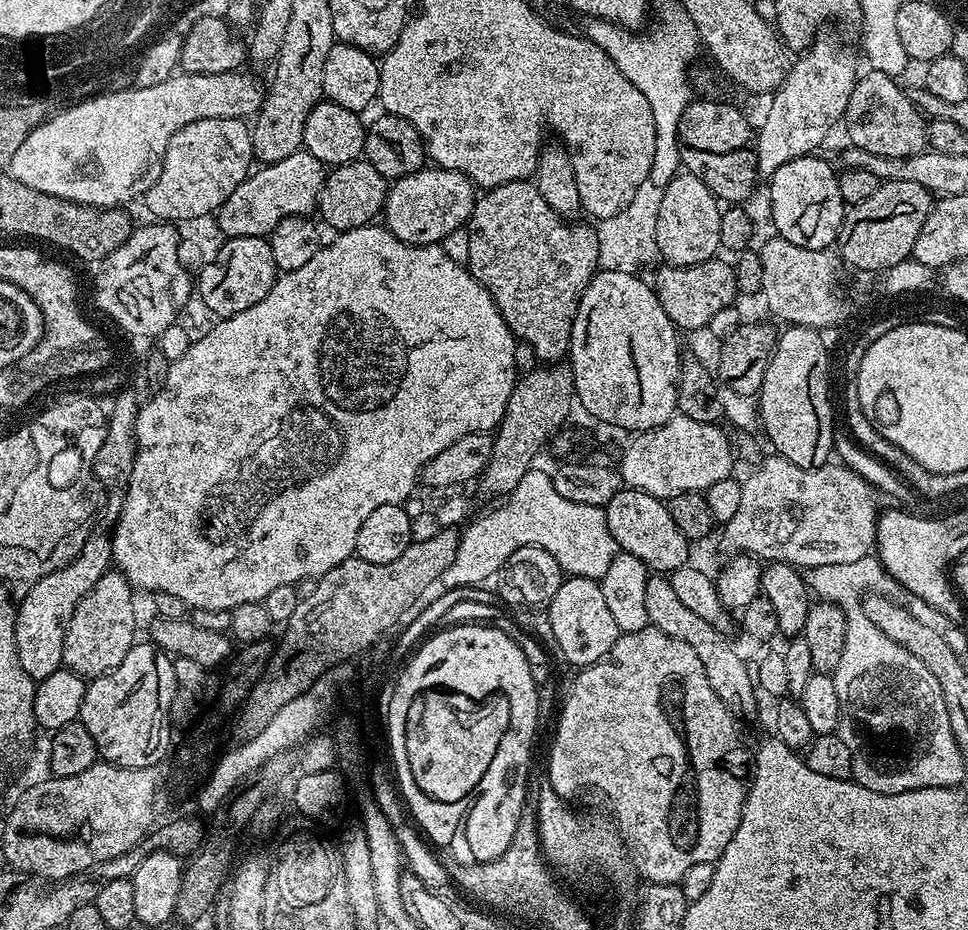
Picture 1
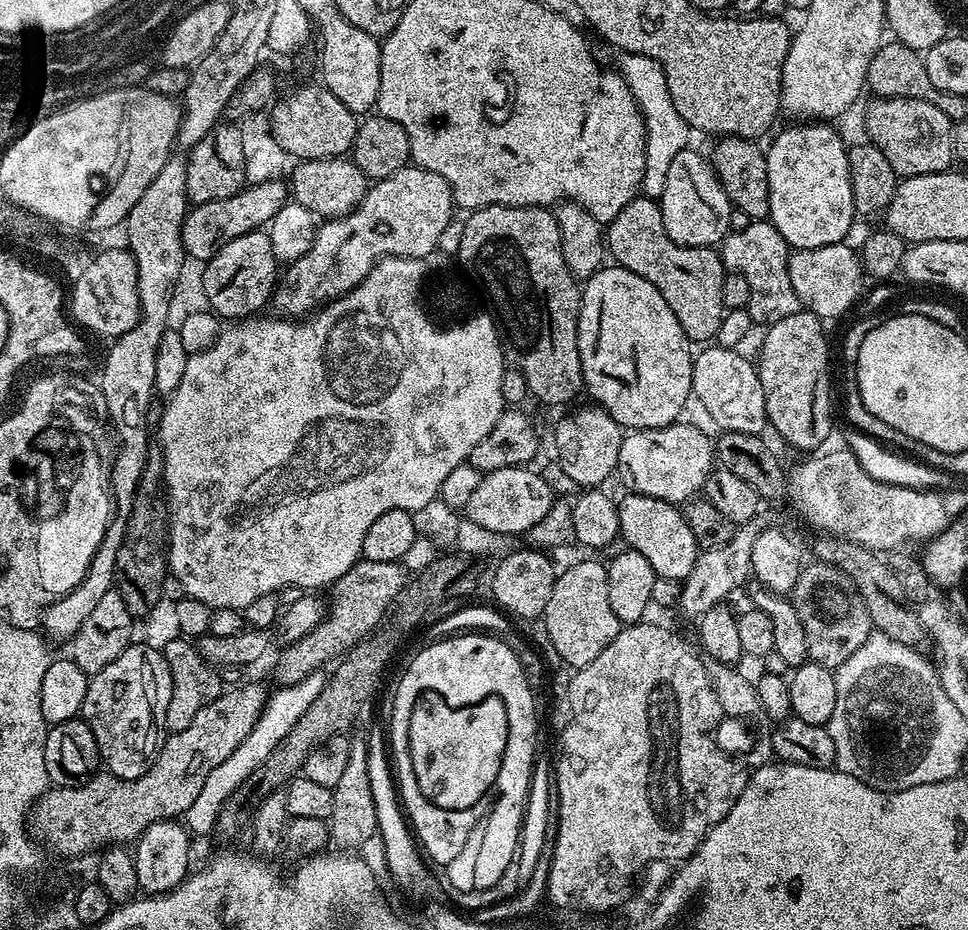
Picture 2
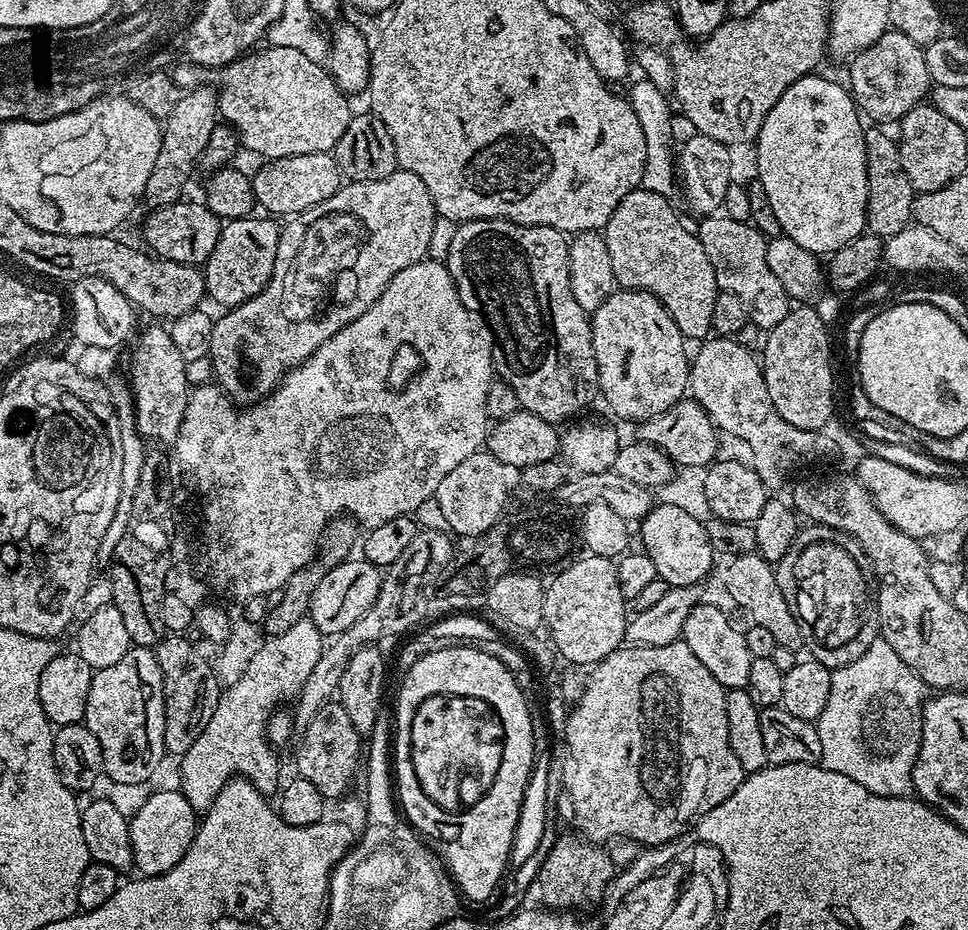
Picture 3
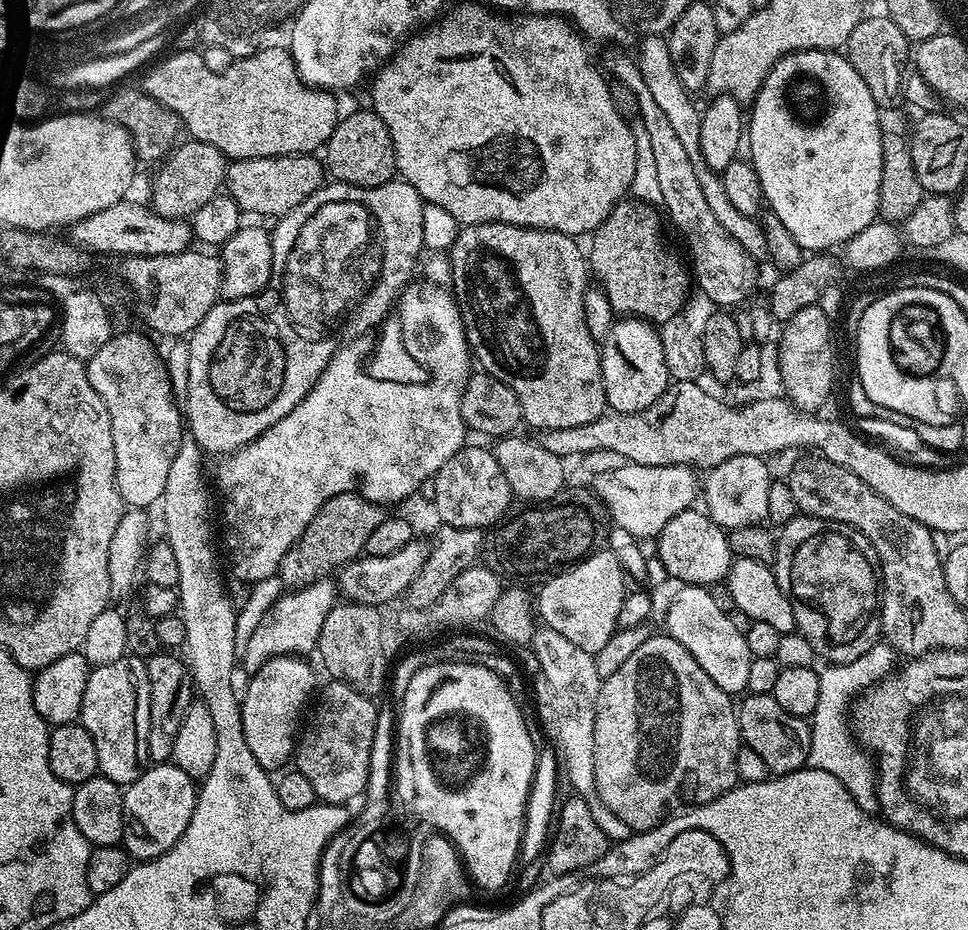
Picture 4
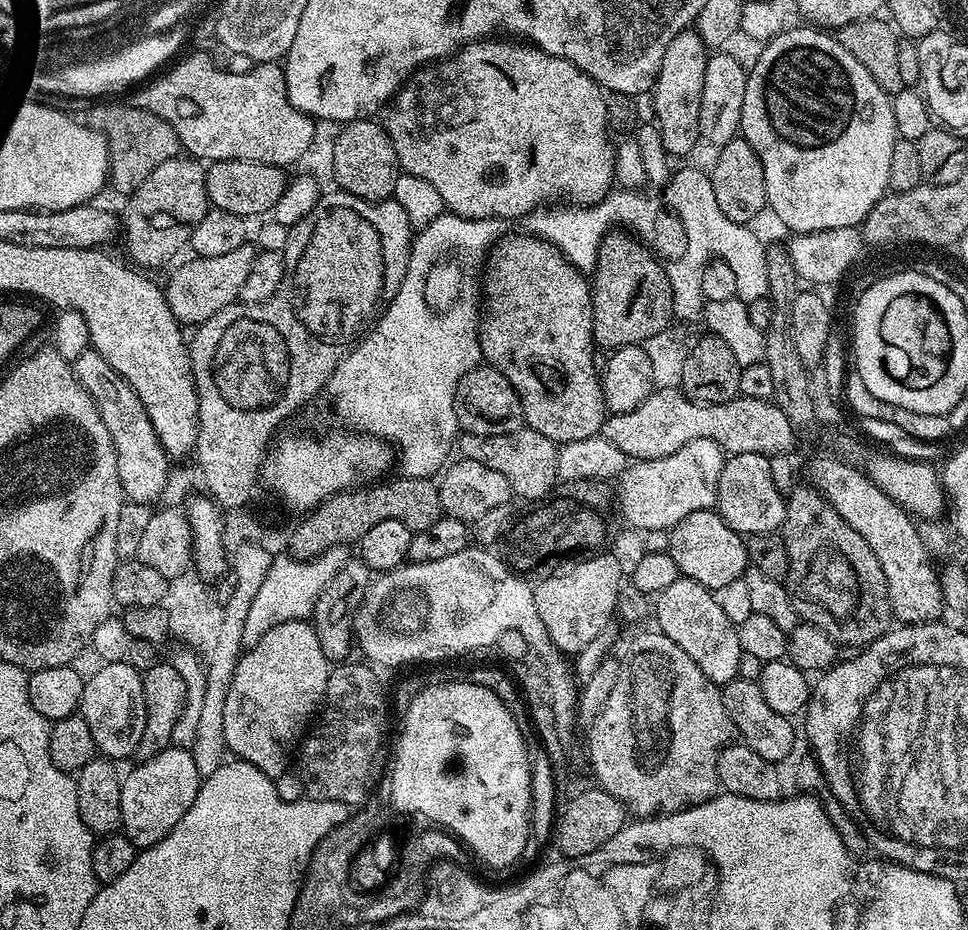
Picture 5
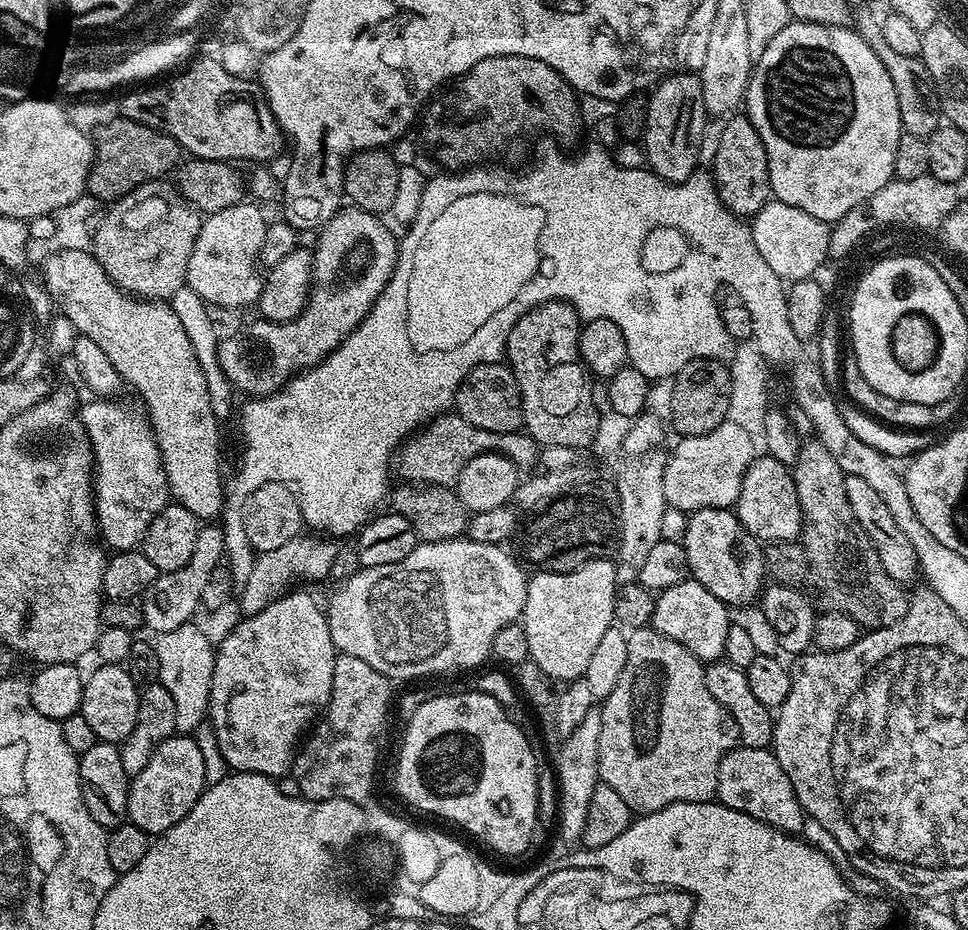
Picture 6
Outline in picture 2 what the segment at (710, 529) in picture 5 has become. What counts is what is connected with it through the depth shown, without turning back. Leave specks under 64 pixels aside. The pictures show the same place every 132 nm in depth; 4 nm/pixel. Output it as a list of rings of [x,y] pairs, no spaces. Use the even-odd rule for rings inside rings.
[[[632,492],[626,495],[624,501],[620,500],[618,507],[620,513],[620,533],[625,545],[631,551],[642,554],[646,562],[655,570],[657,576],[662,578],[674,578],[683,581],[694,570],[694,562],[698,555],[698,549],[694,542],[694,534],[690,534],[690,526],[686,526],[686,518],[683,511],[675,503],[668,503],[656,497],[643,496],[642,493]]]

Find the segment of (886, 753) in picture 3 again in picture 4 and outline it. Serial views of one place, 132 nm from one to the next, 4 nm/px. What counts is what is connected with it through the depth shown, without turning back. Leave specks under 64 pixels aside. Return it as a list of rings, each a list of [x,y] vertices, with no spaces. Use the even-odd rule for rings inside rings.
[[[877,642],[874,646],[870,646],[870,650],[866,650],[866,654],[862,654],[862,658],[854,658],[854,662],[828,664],[819,669],[818,706],[814,706],[810,717],[812,745],[807,767],[826,770],[826,774],[834,774],[834,778],[838,778],[838,782],[846,786],[856,805],[865,810],[877,807],[876,769],[873,757],[863,751],[854,739],[846,723],[846,713],[855,697],[893,671],[896,659],[898,660],[898,656],[891,644]]]

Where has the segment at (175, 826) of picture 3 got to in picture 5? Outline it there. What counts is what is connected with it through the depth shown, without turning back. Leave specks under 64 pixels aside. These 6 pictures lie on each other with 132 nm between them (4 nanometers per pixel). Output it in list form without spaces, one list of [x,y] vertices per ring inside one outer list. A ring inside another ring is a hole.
[[[170,747],[149,760],[141,760],[132,773],[120,782],[122,790],[122,818],[120,828],[138,850],[162,842],[182,822],[182,814],[194,806],[202,778],[194,766],[194,758],[187,748]]]

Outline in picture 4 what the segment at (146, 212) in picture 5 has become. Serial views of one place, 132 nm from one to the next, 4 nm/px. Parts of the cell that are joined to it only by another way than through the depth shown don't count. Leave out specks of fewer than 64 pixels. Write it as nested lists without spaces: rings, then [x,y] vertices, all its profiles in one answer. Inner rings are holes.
[[[191,138],[183,141],[160,166],[152,188],[152,207],[164,217],[187,219],[194,216],[210,198],[221,193],[229,163],[228,157],[210,143]]]

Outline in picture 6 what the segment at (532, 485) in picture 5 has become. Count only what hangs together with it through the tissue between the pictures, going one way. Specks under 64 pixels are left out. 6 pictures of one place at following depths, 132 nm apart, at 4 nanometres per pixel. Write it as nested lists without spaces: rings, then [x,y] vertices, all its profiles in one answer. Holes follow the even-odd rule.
[[[441,414],[436,419],[429,420],[400,445],[394,457],[394,472],[404,482],[452,486],[455,485],[462,466],[466,466],[470,458],[483,452],[501,452],[503,456],[509,456],[517,466],[535,465],[538,460],[536,441],[523,431],[491,432],[478,426],[470,426],[470,422],[466,422],[466,418],[461,416]]]

